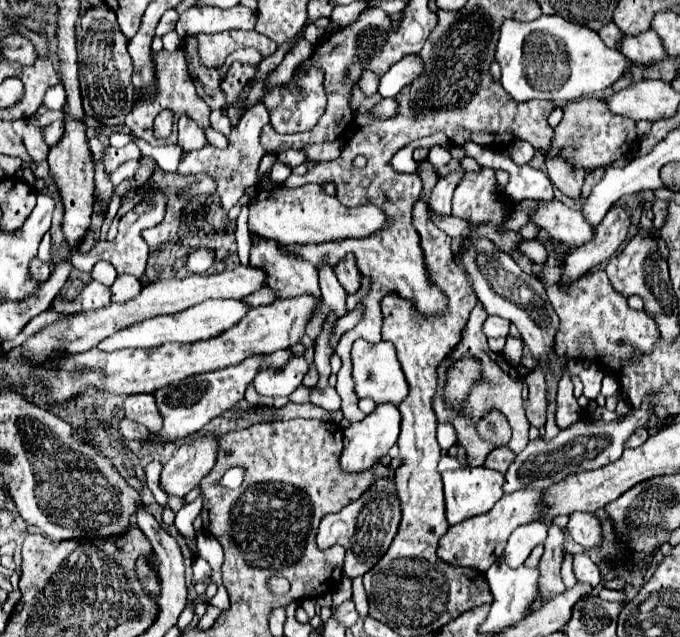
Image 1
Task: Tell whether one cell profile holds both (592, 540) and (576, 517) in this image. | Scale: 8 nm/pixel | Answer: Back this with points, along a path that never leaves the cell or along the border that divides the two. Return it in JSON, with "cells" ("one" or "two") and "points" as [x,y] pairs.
{"cells":"one","points":[[590,527]]}

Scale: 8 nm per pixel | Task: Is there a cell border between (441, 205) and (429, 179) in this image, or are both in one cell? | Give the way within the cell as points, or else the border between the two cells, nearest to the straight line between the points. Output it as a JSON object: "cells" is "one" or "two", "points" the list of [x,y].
{"cells":"two","points":[[427,202],[428,197],[431,195],[431,192],[435,187],[435,184],[437,184],[438,182],[438,177]]}

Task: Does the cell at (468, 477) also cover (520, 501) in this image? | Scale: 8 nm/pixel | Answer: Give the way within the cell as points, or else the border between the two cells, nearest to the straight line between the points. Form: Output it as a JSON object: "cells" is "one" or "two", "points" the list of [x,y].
{"cells":"two","points":[[450,527],[464,522],[467,518],[489,512],[504,495]]}

